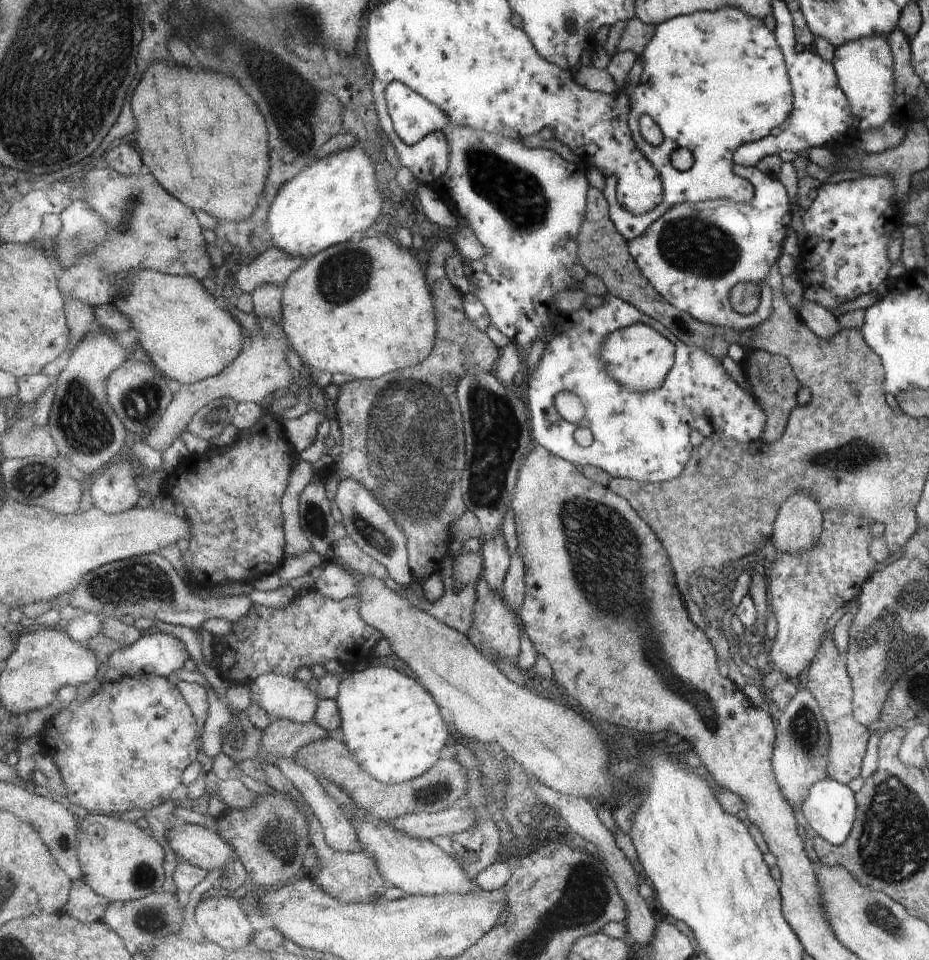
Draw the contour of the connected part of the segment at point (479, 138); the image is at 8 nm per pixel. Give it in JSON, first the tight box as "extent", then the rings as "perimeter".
{"extent":[386,82,593,357],"perimeter":[[[394,82],[393,85],[386,90],[386,98],[389,100],[390,114],[393,116],[395,127],[397,132],[401,135],[401,138],[410,145],[416,145],[423,142],[429,135],[442,132],[449,134],[450,150],[452,150],[452,162],[450,162],[450,169],[446,172],[451,182],[449,182],[447,189],[443,193],[448,206],[457,214],[457,216],[468,226],[472,226],[472,230],[476,232],[478,240],[486,246],[488,250],[488,256],[482,262],[473,262],[473,269],[468,270],[468,279],[471,282],[474,293],[478,298],[482,298],[482,302],[486,304],[486,308],[490,310],[491,320],[493,325],[504,333],[506,337],[511,339],[521,351],[524,357],[527,357],[532,348],[534,348],[534,342],[538,340],[552,340],[560,329],[564,329],[569,326],[570,320],[574,315],[567,315],[563,313],[558,304],[556,304],[556,294],[560,294],[562,290],[580,288],[583,284],[583,280],[588,278],[591,273],[581,264],[580,256],[578,256],[578,250],[580,250],[579,238],[581,237],[582,224],[586,221],[586,212],[589,210],[589,193],[593,190],[590,186],[590,180],[588,180],[588,168],[580,168],[578,164],[574,162],[568,162],[566,158],[562,158],[558,152],[554,150],[547,150],[546,148],[527,148],[524,146],[522,140],[518,138],[508,138],[506,134],[498,134],[498,132],[489,132],[488,130],[478,130],[474,126],[456,126],[456,122],[452,120],[452,116],[448,112],[444,112],[440,106],[436,106],[434,102],[428,100],[412,90],[410,86],[404,84],[404,82]]]}

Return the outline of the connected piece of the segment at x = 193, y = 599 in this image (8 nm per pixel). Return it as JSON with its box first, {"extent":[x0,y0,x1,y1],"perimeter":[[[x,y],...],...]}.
{"extent":[70,553,255,630],"perimeter":[[[158,553],[108,564],[90,572],[82,578],[78,590],[72,593],[70,605],[100,617],[121,619],[131,616],[134,619],[152,619],[196,630],[209,618],[236,623],[240,618],[246,618],[255,606],[248,595],[217,598],[208,592],[197,591],[191,582],[182,578],[178,570]]]}

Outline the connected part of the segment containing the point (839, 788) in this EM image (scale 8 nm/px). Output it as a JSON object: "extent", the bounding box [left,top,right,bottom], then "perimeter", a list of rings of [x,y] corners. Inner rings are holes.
{"extent":[801,777,858,845],"perimeter":[[[830,777],[810,786],[801,809],[812,830],[816,832],[819,838],[830,842],[832,845],[842,845],[846,842],[856,820],[856,810],[858,810],[856,793],[852,792],[847,785]]]}

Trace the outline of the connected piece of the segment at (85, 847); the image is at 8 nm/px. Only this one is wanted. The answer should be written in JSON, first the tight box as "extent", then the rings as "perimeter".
{"extent":[81,814,166,902],"perimeter":[[[89,814],[81,826],[81,866],[85,880],[111,902],[131,902],[162,892],[166,885],[166,850],[149,832],[116,815]]]}

